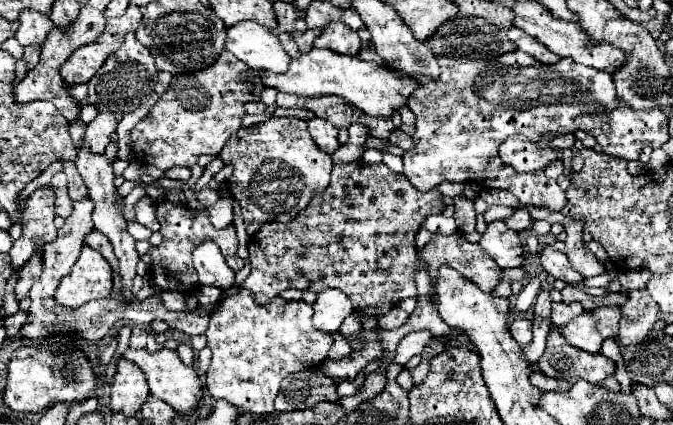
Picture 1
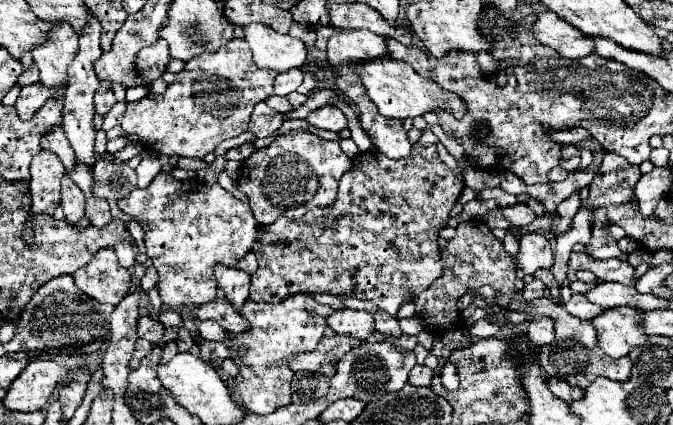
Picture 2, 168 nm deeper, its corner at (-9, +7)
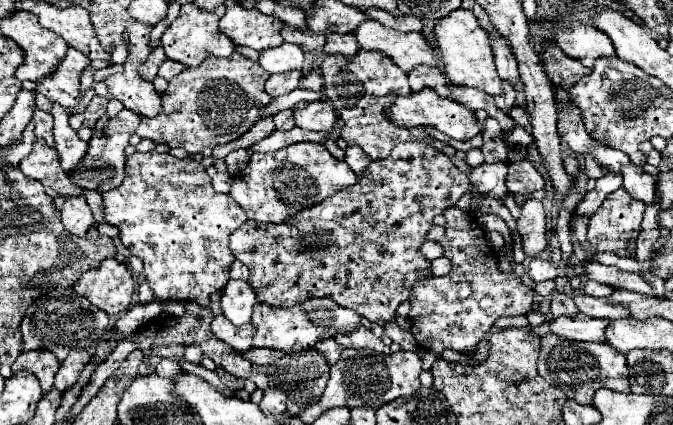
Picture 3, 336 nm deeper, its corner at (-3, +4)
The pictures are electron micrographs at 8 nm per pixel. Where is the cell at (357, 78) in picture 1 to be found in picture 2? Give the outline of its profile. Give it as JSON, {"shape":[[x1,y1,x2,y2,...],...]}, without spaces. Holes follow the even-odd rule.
{"shape":[[374,59,366,63,350,63,350,69,360,71,360,81,366,87,366,93,378,107,378,111,386,117,394,119,408,119,408,117,420,117,428,111,448,111,456,119,460,119,466,113,466,103,446,89,442,89,436,81,420,77,408,63,396,61,396,59]]}

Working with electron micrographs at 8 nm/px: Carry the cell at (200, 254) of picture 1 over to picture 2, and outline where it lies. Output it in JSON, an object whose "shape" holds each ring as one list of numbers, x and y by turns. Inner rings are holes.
{"shape":[[216,265,214,275,218,281,218,287,224,291,226,301,230,301,230,305,234,305,234,309,242,311,242,305,250,299,250,295,248,295,250,275,240,269,224,267,224,265]]}

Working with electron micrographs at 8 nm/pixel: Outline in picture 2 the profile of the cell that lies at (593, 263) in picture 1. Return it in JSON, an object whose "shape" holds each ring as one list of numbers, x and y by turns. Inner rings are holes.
{"shape":[[596,209,594,211,594,229,592,229,592,241,588,245,588,255,596,257,596,259,610,259,610,257,616,257,616,259,628,259,628,253,622,253,618,249,618,241,610,235,608,231,608,225,610,225,610,219,606,217,606,209]]}

